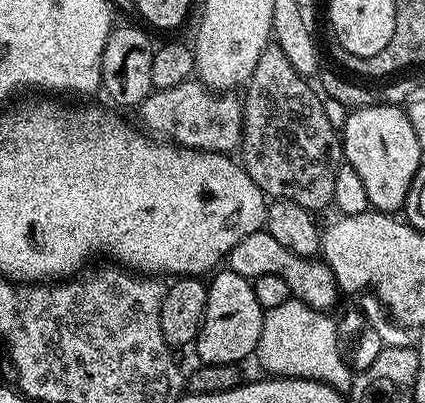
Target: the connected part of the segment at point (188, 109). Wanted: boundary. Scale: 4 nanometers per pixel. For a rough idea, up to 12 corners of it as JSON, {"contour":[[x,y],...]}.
{"contour":[[199,82],[153,90],[142,110],[200,151],[239,148],[242,107]]}

